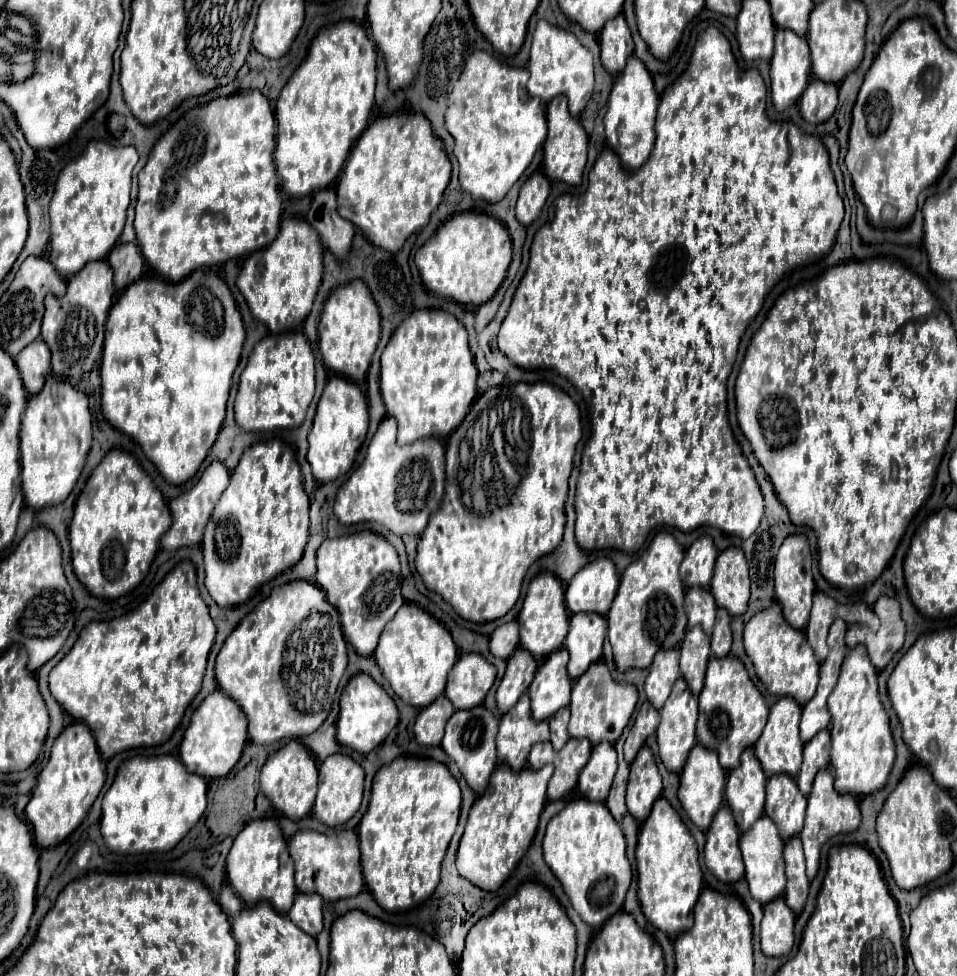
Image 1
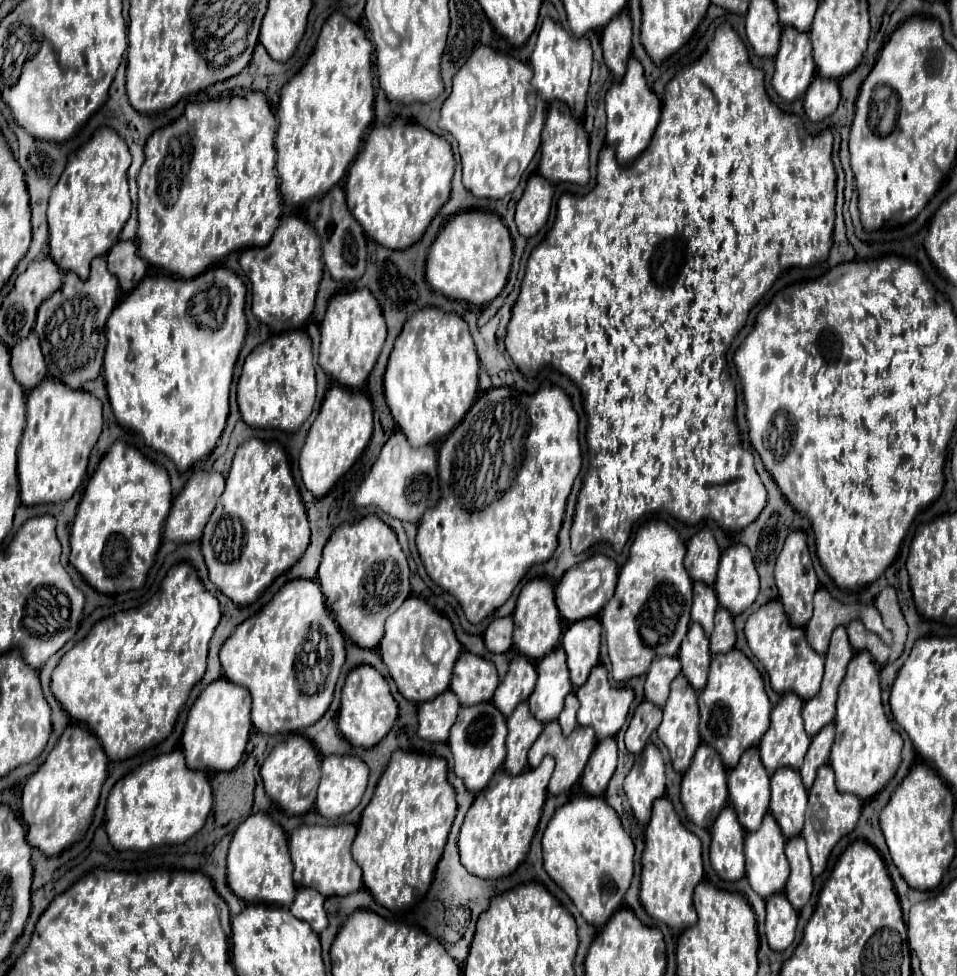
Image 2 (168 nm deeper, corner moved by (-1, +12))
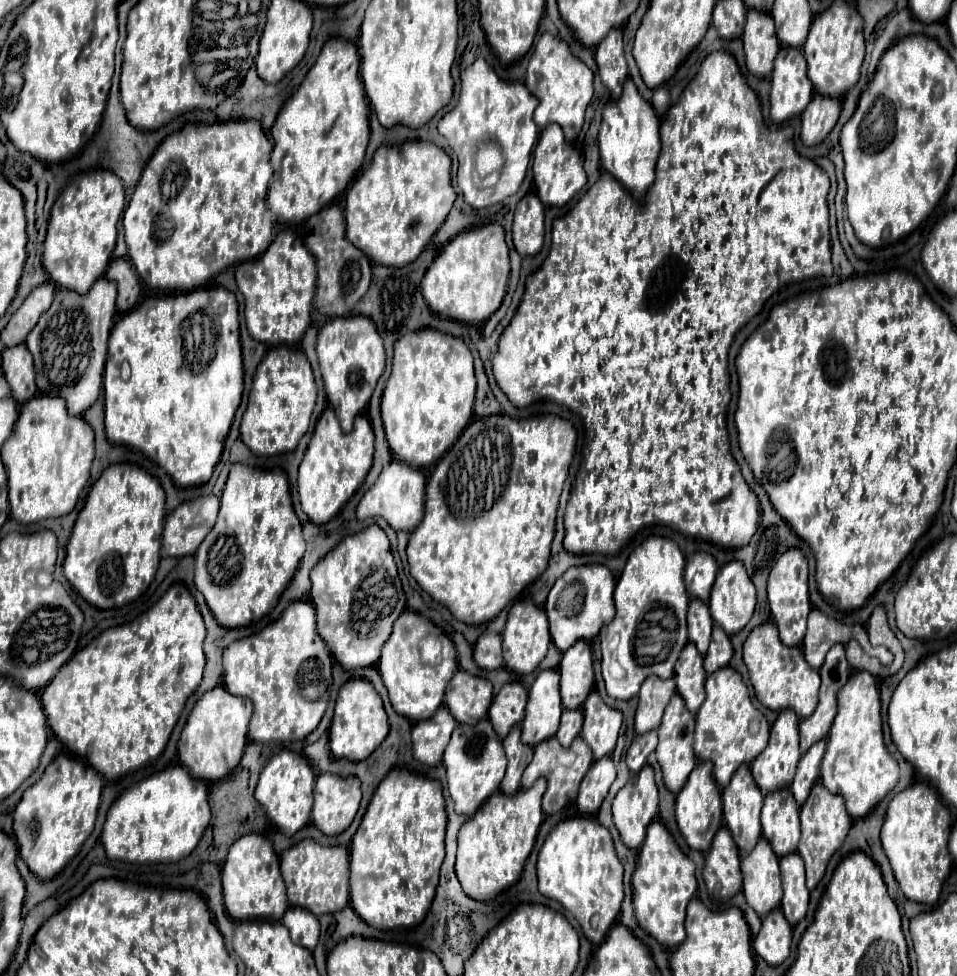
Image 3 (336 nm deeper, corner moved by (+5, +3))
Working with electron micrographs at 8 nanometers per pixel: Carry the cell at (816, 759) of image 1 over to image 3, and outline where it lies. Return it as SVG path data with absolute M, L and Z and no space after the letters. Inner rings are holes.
M820 740L798 762L798 772L796 772L796 778L790 786L798 806L802 806L806 802L812 786L816 784L816 780L820 776L820 762L822 762L824 750L826 750L826 740Z

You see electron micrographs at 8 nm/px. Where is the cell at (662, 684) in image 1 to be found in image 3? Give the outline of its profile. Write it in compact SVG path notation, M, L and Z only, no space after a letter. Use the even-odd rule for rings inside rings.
M650 676L644 680L640 694L638 694L640 702L638 702L636 720L634 720L636 734L646 734L660 726L664 708L668 706L674 692L676 692L674 678L658 680L658 676L654 676L654 678Z

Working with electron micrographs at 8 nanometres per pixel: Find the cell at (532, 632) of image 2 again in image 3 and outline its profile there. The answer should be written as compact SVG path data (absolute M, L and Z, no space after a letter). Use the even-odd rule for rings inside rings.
M518 600L508 612L506 628L502 632L502 648L504 648L504 664L514 674L530 674L546 656L550 646L548 620L542 608L538 608L532 600Z

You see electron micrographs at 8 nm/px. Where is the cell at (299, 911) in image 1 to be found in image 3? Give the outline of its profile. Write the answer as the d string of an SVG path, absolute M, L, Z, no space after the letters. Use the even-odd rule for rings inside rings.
M288 908L284 914L284 926L290 930L292 942L298 946L304 946L308 950L314 950L320 938L320 924L318 918L312 912L306 912L304 908Z

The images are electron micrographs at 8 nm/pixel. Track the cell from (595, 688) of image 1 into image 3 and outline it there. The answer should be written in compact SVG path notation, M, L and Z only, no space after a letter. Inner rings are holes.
M596 690L590 692L584 704L584 726L580 736L592 748L594 760L610 756L616 746L620 726L622 714L614 708L608 708Z

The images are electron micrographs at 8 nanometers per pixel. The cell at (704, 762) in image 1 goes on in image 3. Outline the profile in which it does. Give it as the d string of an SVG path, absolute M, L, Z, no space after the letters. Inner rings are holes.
M700 762L690 774L682 792L676 796L676 822L692 850L700 850L704 854L710 850L712 838L722 826L722 796L718 784L714 784L714 778L710 776L710 764Z

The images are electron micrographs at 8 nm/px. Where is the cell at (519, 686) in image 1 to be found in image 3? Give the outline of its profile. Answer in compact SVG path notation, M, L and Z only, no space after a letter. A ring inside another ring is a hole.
M510 682L502 686L488 712L488 718L500 740L506 738L506 734L514 724L522 722L526 702L528 702L528 690L520 682Z

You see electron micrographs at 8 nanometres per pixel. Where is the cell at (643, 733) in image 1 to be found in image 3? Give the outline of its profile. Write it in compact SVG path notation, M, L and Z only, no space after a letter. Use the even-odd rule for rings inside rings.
M656 730L652 732L646 732L642 736L636 736L628 754L626 754L626 764L630 768L630 772L640 772L640 768L646 764L646 758L650 752L656 750L656 744L658 744L658 734Z

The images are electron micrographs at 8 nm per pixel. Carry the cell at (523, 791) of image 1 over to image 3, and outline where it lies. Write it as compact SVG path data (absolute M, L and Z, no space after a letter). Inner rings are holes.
M538 780L528 790L518 790L516 796L504 796L502 792L492 794L488 802L470 818L458 836L458 858L456 876L462 890L478 900L494 900L502 890L510 888L520 880L526 858L530 856L538 828L544 820L542 796L546 792L546 780Z

